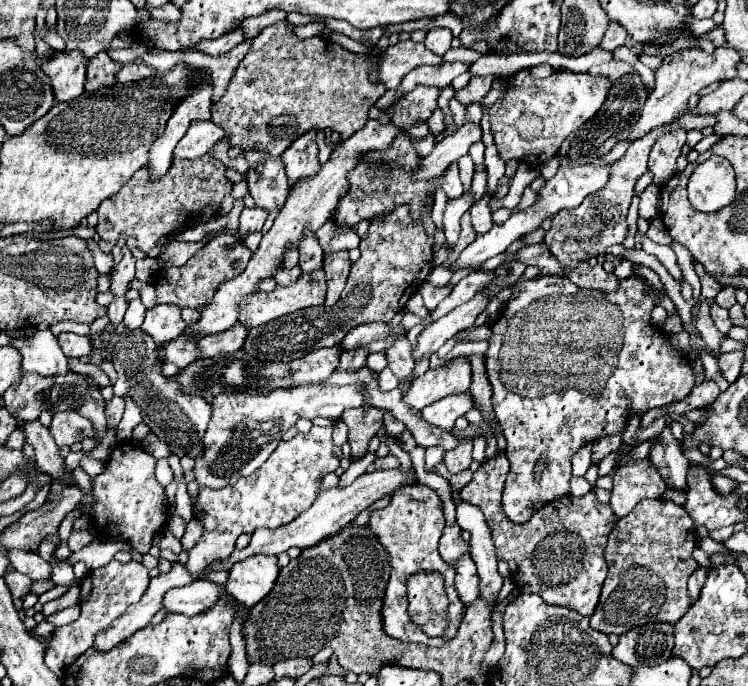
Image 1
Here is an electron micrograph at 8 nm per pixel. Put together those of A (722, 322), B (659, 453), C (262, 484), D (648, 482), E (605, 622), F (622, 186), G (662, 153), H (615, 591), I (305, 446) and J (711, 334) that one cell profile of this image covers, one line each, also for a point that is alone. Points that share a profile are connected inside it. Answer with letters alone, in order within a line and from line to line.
A
B
C I
D
E H
F
G
J

